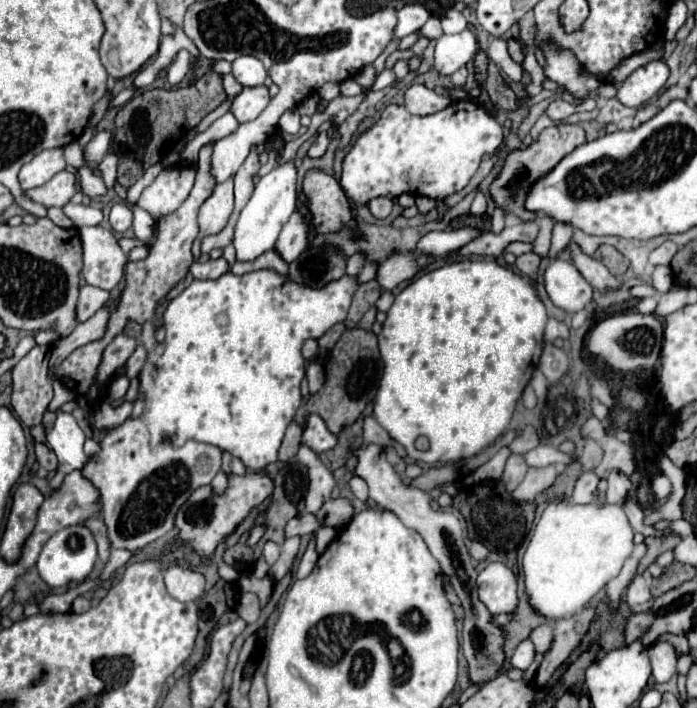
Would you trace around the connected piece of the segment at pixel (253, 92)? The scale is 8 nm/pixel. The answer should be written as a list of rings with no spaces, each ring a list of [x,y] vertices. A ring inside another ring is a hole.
[[[260,85],[260,87],[246,87],[232,101],[230,111],[234,113],[234,117],[236,117],[238,123],[246,123],[246,121],[256,119],[260,115],[260,111],[266,109],[268,101],[270,101],[268,87],[264,87],[264,85]]]

